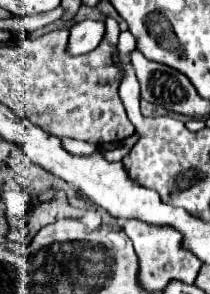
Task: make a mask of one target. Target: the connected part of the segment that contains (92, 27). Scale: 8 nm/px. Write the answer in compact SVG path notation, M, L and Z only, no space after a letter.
M80 21L72 25L70 29L70 41L68 41L68 53L82 55L96 49L106 33L104 21Z

